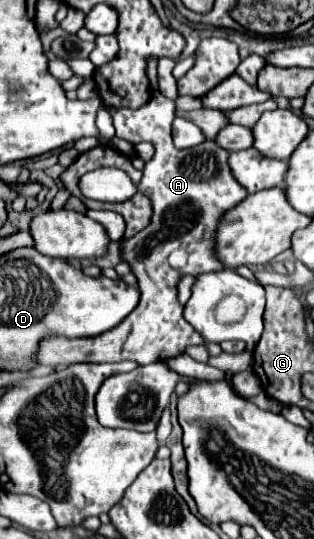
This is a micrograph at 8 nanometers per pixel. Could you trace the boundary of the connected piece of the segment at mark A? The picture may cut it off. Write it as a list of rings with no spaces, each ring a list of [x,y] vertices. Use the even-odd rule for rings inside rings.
[[[157,93],[151,97],[151,101],[141,107],[141,109],[121,109],[121,107],[107,107],[107,111],[113,117],[113,125],[117,131],[119,139],[125,139],[129,143],[139,143],[139,141],[149,141],[155,147],[155,155],[145,163],[143,167],[143,179],[138,185],[133,185],[129,175],[121,169],[113,169],[113,167],[103,167],[103,169],[95,169],[89,171],[87,175],[81,177],[79,181],[79,189],[85,197],[95,199],[95,201],[105,201],[105,203],[119,203],[119,201],[127,201],[129,197],[133,197],[135,193],[141,192],[149,199],[153,205],[153,215],[151,215],[151,223],[141,229],[137,235],[129,237],[129,239],[121,239],[121,255],[123,261],[131,265],[131,273],[135,273],[137,281],[139,281],[139,291],[141,291],[141,303],[137,305],[137,311],[133,311],[133,315],[129,315],[129,319],[125,319],[125,323],[121,323],[121,327],[115,327],[113,331],[101,333],[97,337],[81,337],[81,339],[67,339],[63,335],[47,335],[41,343],[39,349],[33,355],[33,361],[37,365],[51,365],[51,367],[67,367],[69,363],[85,363],[85,361],[93,361],[93,363],[113,363],[113,361],[135,361],[137,365],[149,365],[155,361],[165,361],[171,357],[181,355],[189,345],[203,345],[205,341],[201,341],[201,335],[197,335],[197,331],[193,331],[193,327],[183,319],[183,307],[177,301],[177,283],[181,279],[181,275],[201,275],[201,273],[209,273],[209,271],[219,271],[223,269],[221,263],[217,263],[217,257],[213,255],[213,231],[217,225],[217,219],[231,207],[235,207],[237,203],[241,203],[247,197],[247,191],[239,187],[239,183],[233,179],[229,165],[227,165],[227,157],[229,153],[221,147],[217,147],[215,141],[203,141],[201,145],[193,147],[193,149],[177,149],[171,141],[171,121],[173,121],[173,111],[175,111],[175,101]],[[175,249],[185,249],[187,251],[187,265],[181,269],[175,269],[169,263],[169,255]]]

